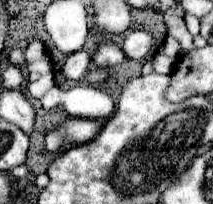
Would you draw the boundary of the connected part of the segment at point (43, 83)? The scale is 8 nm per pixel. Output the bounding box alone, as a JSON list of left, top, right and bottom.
[27,72,55,98]

